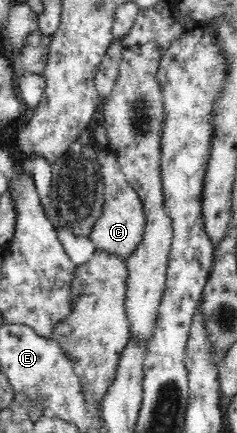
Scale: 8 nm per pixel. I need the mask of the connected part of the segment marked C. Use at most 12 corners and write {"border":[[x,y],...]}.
{"border":[[113,153],[104,156],[97,251],[126,261],[143,241],[143,202]]}

